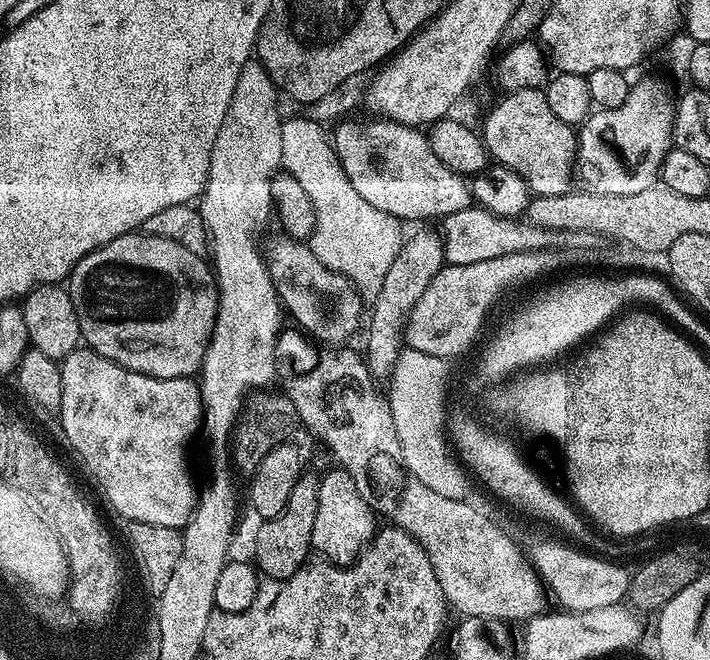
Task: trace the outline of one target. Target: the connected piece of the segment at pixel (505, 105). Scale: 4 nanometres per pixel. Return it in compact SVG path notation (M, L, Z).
M523 88L501 95L501 100L488 112L484 120L482 139L488 155L493 161L510 170L514 170L528 184L532 196L557 196L569 191L569 180L572 180L574 161L576 158L576 137L573 125L562 122L562 118L554 115L550 110L550 102L546 102L540 88Z

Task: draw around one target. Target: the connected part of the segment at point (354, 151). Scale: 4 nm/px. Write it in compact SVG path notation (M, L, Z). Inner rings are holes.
M354 118L341 119L335 125L336 133L333 131L330 136L332 149L336 152L350 186L354 186L354 190L358 190L358 194L362 194L362 198L366 198L370 206L396 217L401 222L407 222L428 220L431 216L443 218L454 214L454 210L462 210L473 203L469 181L433 156L427 135L419 127L383 118L352 119Z

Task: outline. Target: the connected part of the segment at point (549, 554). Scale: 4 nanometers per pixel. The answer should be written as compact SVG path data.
M556 539L558 540L538 541L529 552L526 552L526 556L547 595L551 599L553 596L563 611L599 610L602 606L619 604L625 599L625 592L612 592L611 559L603 560L600 556L591 556L591 551L581 550L563 539Z

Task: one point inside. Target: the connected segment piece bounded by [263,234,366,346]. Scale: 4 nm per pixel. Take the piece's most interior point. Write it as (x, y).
(325, 304)

